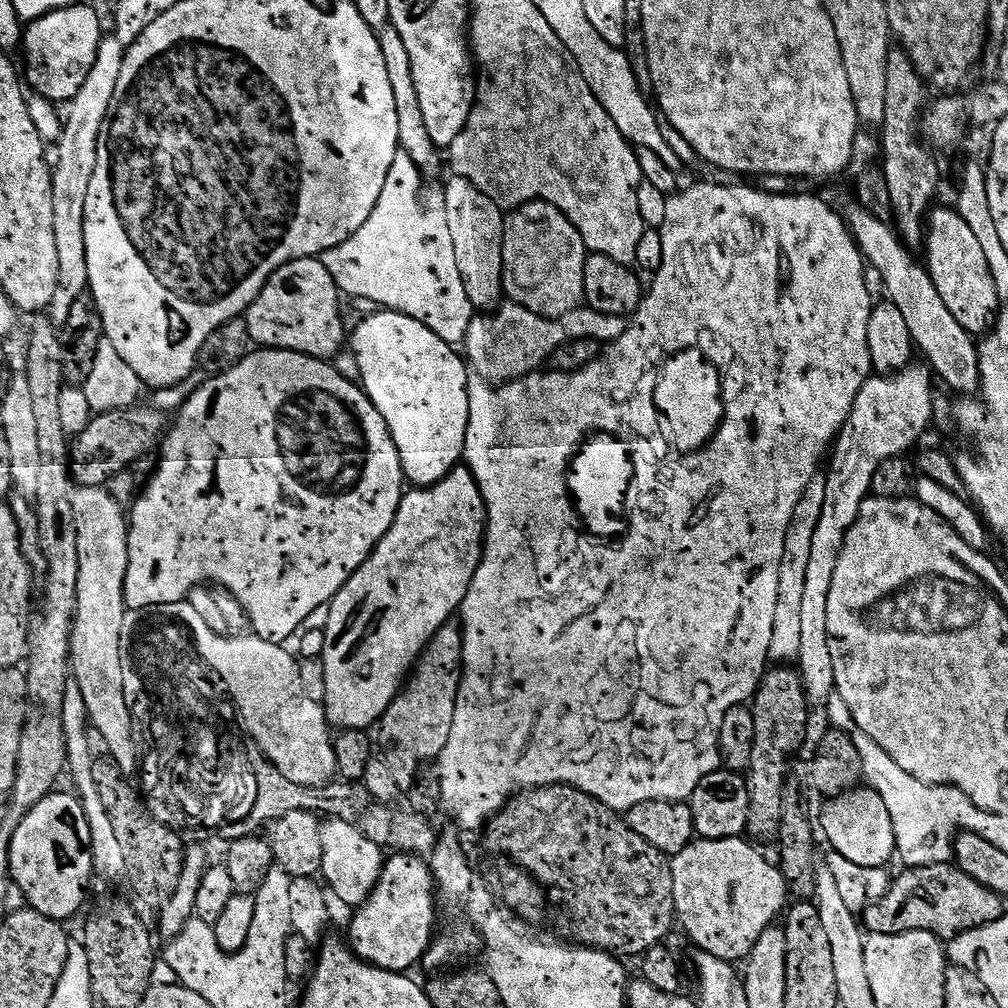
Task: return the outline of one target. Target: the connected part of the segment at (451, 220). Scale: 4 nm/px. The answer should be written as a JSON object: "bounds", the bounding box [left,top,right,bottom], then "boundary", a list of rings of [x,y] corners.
{"bounds":[442,176,506,310],"boundary":[[[452,176],[449,184],[444,188],[444,208],[442,215],[446,218],[446,226],[450,226],[450,234],[448,235],[454,242],[454,258],[458,262],[458,274],[462,274],[462,283],[466,285],[466,298],[470,298],[473,309],[476,310],[492,310],[497,307],[505,299],[504,295],[504,275],[502,274],[502,242],[504,241],[504,226],[506,223],[505,213],[490,198],[486,198],[486,194],[482,194],[482,190],[478,190],[478,186],[474,186],[470,182],[466,182],[466,178],[461,176]]]}

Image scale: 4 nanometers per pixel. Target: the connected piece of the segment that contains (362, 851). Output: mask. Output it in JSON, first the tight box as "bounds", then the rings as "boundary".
{"bounds":[322,818,386,906],"boundary":[[[332,818],[323,825],[322,834],[322,880],[329,889],[338,894],[343,901],[359,906],[368,901],[376,884],[380,881],[380,875],[384,870],[386,859],[385,849],[377,846],[365,832],[350,826],[350,822]]]}

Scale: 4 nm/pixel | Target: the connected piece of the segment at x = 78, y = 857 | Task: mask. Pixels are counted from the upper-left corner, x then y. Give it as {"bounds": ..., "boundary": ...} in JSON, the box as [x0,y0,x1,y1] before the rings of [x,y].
{"bounds":[10,790,94,922],"boundary":[[[57,790],[51,796],[42,798],[42,802],[38,802],[34,810],[26,814],[12,839],[10,866],[13,885],[22,890],[27,907],[33,908],[35,912],[46,914],[46,918],[51,920],[68,922],[68,919],[83,906],[88,883],[94,880],[92,839],[90,822],[86,822],[86,814],[75,795],[67,796],[63,790]]]}

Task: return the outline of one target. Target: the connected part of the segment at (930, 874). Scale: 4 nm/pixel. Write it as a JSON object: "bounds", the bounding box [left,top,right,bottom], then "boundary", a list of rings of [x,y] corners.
{"bounds":[862,863,1005,942],"boundary":[[[955,863],[924,864],[897,875],[885,896],[863,912],[862,923],[871,935],[932,932],[947,942],[975,928],[1005,919],[1005,897],[982,886]]]}

